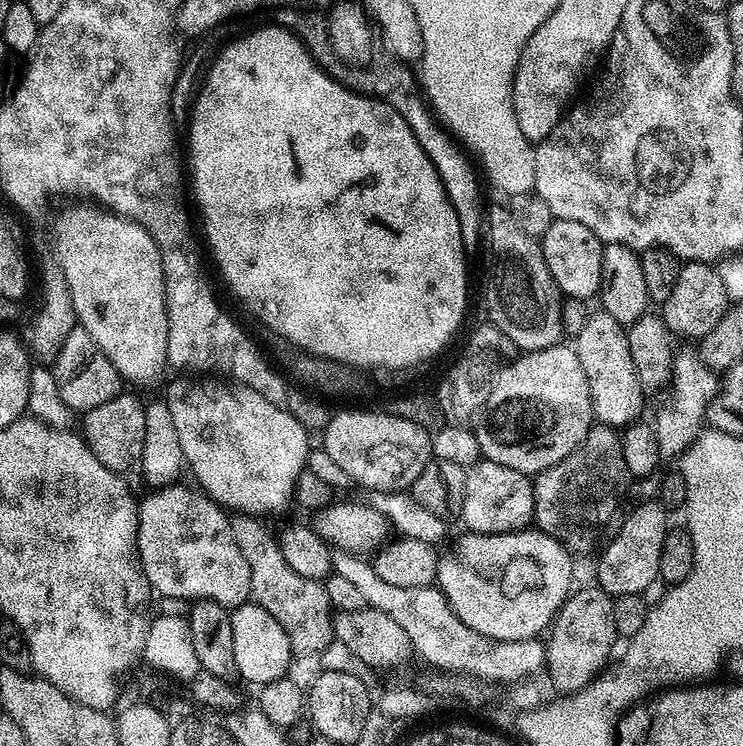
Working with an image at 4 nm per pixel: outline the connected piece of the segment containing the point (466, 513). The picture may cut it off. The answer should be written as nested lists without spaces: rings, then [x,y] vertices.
[[[483,458],[466,471],[466,494],[462,498],[459,519],[469,533],[502,535],[504,532],[522,532],[533,523],[534,490],[529,473],[510,470],[493,460]]]

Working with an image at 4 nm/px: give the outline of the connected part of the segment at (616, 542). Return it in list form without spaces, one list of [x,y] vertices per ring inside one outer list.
[[[659,503],[640,504],[624,520],[616,537],[604,548],[600,565],[596,568],[598,587],[615,598],[622,594],[644,594],[652,583],[657,583],[662,558],[662,542],[670,531],[665,509]]]

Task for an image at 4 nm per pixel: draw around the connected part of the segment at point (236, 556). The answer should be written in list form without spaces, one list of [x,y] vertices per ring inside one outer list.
[[[165,486],[149,491],[149,496],[145,500],[141,499],[138,504],[136,555],[140,562],[140,570],[148,579],[149,589],[153,593],[161,592],[172,600],[213,600],[229,610],[237,608],[239,604],[249,603],[252,595],[250,566],[246,566],[246,558],[242,558],[242,550],[238,550],[234,542],[225,509],[211,496],[195,487],[180,487]]]

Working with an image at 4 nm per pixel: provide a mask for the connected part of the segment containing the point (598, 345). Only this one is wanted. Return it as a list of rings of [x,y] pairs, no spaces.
[[[603,310],[593,311],[582,334],[574,337],[574,347],[578,362],[582,362],[582,374],[586,374],[586,382],[590,386],[593,417],[599,423],[609,424],[617,430],[639,421],[646,389],[639,380],[630,356],[630,342],[625,325],[610,318],[610,314]]]

